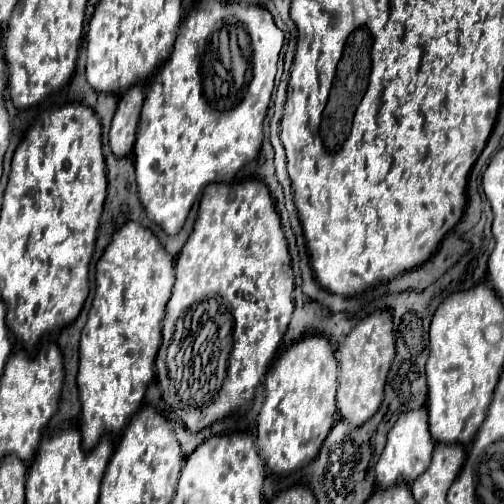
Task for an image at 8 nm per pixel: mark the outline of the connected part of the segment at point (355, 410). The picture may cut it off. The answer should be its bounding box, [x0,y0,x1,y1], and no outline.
[336,311,394,427]

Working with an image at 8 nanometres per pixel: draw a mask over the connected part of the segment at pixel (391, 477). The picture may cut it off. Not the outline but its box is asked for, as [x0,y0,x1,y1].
[376,407,434,487]

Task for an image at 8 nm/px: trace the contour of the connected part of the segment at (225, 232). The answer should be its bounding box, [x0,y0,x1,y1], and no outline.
[156,179,294,431]

